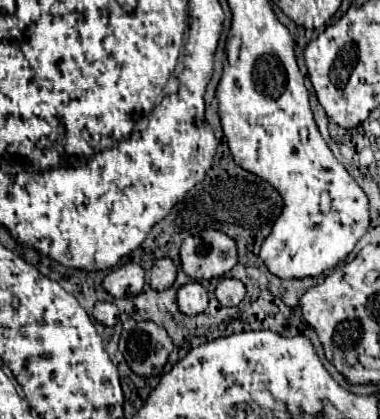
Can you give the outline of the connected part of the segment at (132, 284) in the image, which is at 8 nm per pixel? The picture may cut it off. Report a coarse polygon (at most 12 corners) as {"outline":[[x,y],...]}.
{"outline":[[136,263],[112,269],[102,287],[112,297],[138,295],[146,273]]}

